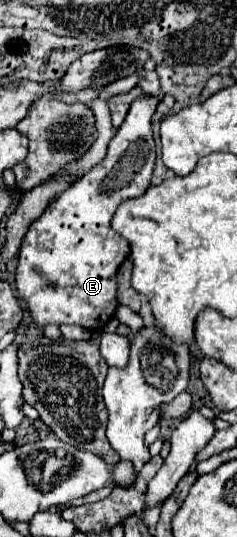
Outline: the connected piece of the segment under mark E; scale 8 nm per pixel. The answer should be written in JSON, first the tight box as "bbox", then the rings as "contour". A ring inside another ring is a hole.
{"bbox":[16,96,160,332],"contour":[[[152,96],[134,100],[126,120],[122,122],[122,126],[110,140],[104,160],[96,164],[80,180],[76,180],[64,194],[60,194],[56,202],[48,206],[48,210],[44,210],[40,218],[36,218],[30,224],[30,230],[26,232],[20,246],[18,268],[16,268],[16,290],[18,290],[18,296],[26,302],[26,308],[30,310],[30,318],[36,324],[36,328],[46,328],[48,324],[58,324],[58,326],[74,324],[84,330],[96,332],[104,328],[106,322],[114,316],[118,308],[116,272],[120,264],[128,258],[130,246],[124,238],[120,238],[110,228],[110,220],[124,200],[138,198],[150,186],[154,160],[156,160],[154,140],[152,140],[152,114],[158,102],[160,100]]]}

